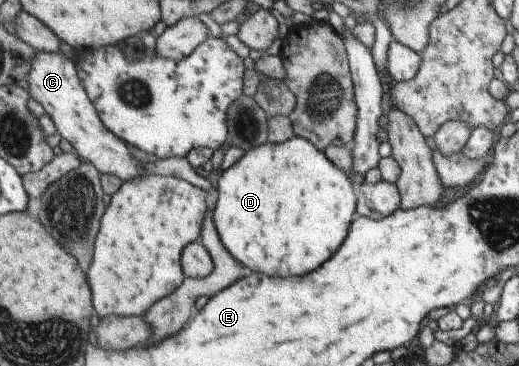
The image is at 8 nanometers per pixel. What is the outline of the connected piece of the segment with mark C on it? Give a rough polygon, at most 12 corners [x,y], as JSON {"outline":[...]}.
{"outline":[[37,51],[31,97],[83,161],[145,175],[62,53]]}

